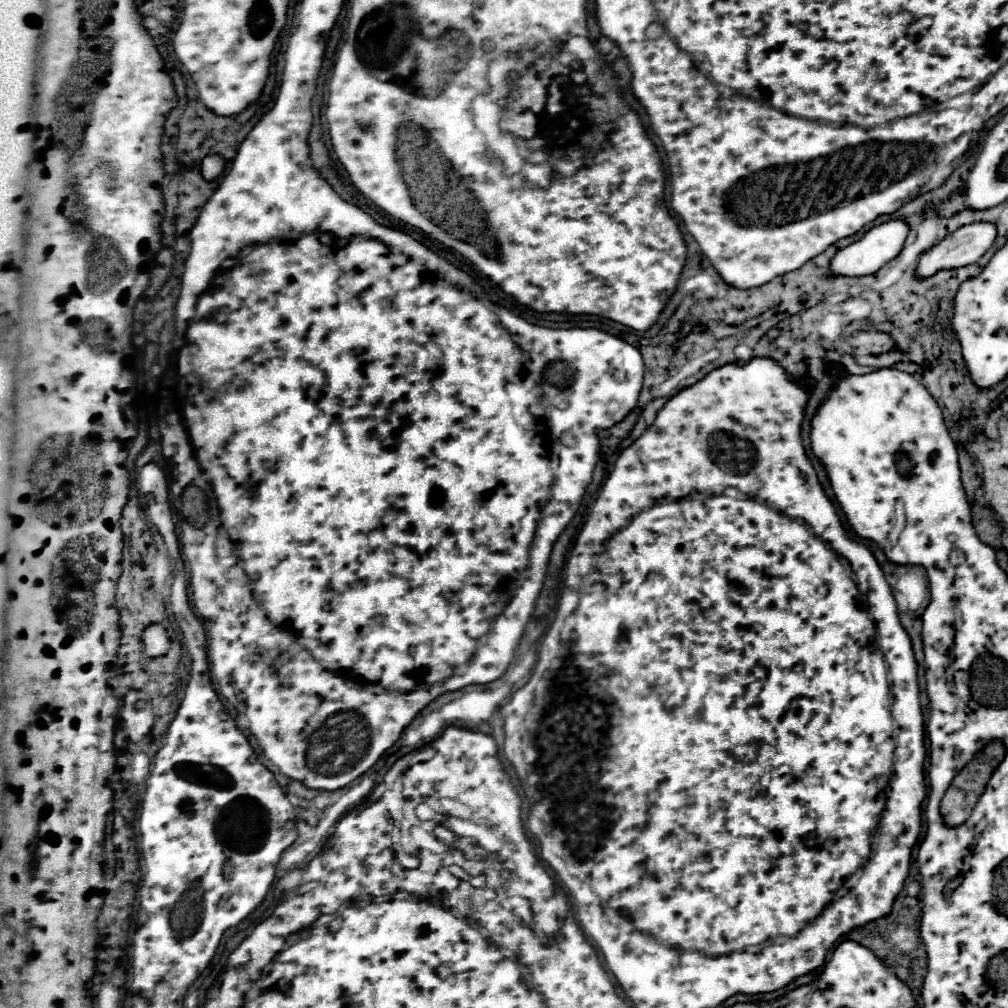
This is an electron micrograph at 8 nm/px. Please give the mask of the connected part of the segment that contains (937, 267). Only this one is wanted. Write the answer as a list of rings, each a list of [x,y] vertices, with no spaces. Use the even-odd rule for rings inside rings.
[[[980,221],[964,225],[922,255],[916,275],[930,277],[942,269],[956,269],[976,263],[994,245],[996,235],[998,229],[994,223]]]

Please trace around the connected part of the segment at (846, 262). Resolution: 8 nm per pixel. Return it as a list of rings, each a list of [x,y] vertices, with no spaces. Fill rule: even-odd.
[[[886,221],[872,227],[860,241],[840,249],[832,257],[830,271],[848,277],[872,275],[900,253],[906,235],[908,225],[902,221]]]

